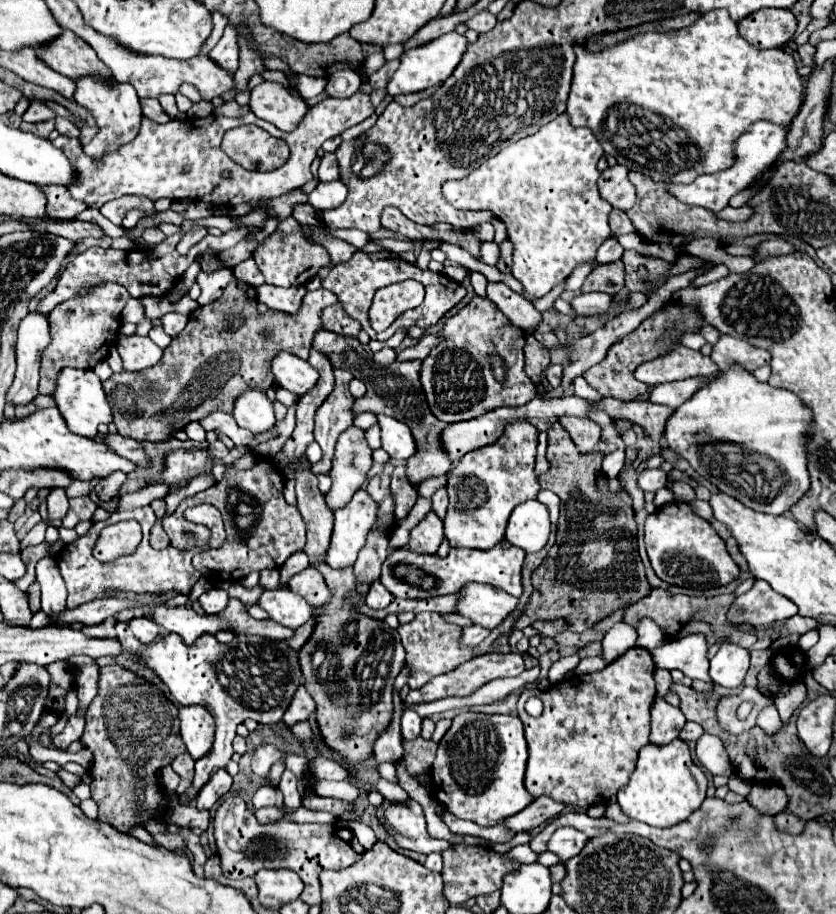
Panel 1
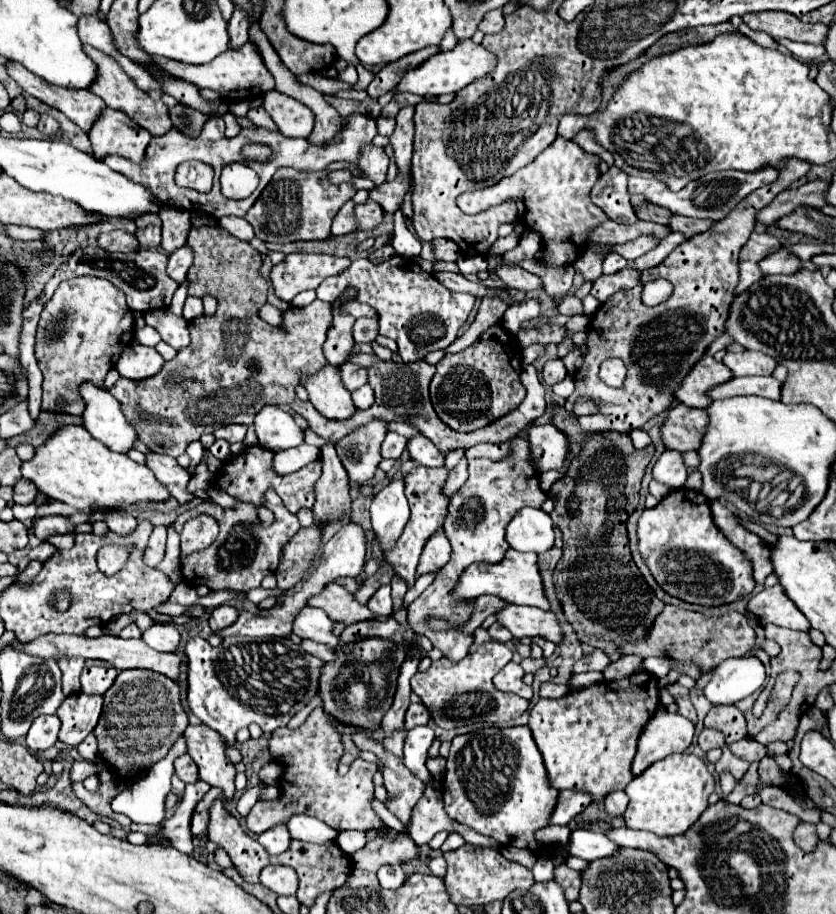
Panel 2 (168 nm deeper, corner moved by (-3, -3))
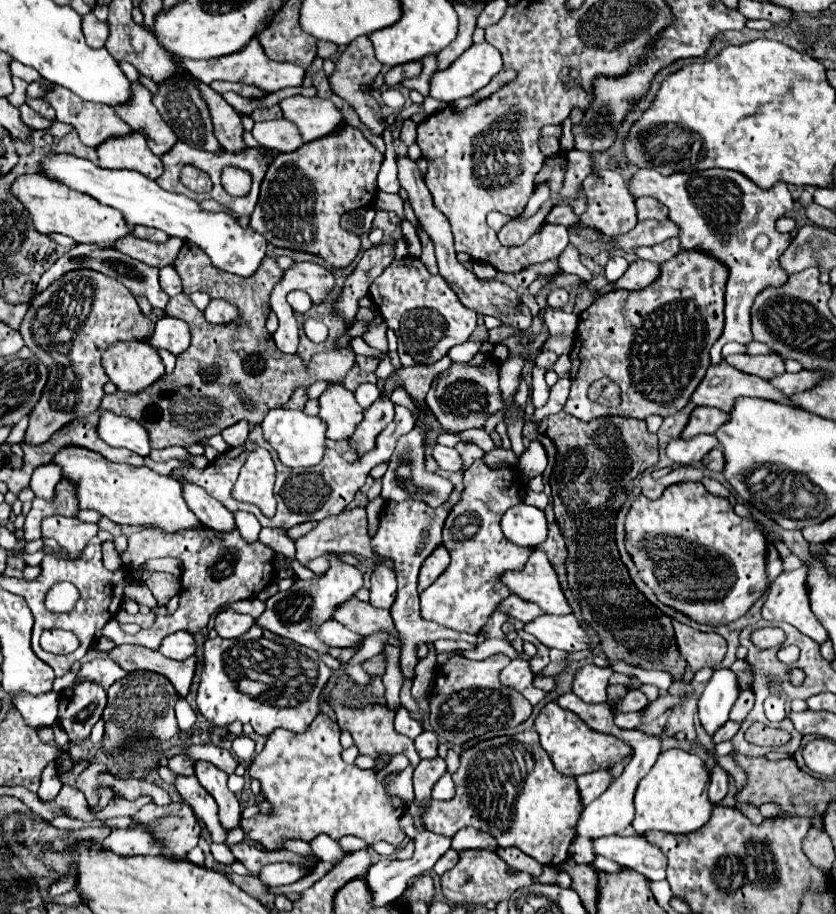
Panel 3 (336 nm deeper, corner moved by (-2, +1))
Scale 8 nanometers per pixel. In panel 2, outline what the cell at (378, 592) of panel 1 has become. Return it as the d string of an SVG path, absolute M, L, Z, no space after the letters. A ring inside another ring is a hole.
M382 585L368 601L368 609L378 617L392 615L392 599L390 599L390 585Z

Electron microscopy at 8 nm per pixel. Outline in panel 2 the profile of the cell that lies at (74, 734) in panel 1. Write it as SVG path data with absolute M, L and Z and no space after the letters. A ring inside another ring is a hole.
M74 693L68 695L56 715L62 721L60 727L60 741L76 747L88 733L94 731L98 717L102 711L102 697L100 695L84 695L84 693Z

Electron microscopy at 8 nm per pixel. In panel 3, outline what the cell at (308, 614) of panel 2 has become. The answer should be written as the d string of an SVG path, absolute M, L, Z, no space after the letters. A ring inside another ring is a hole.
M329 621L327 625L323 625L323 629L319 629L319 635L323 637L323 641L329 645L329 647L361 647L363 645L363 637L349 631L347 627L339 625L337 621Z

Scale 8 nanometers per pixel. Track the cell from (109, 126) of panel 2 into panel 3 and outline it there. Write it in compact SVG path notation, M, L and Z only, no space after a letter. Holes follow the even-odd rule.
M131 133L131 137L119 137L115 141L105 141L97 149L99 167L103 169L131 169L147 175L149 179L159 179L163 175L163 163L151 153L143 135Z

